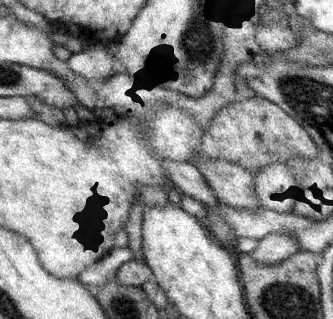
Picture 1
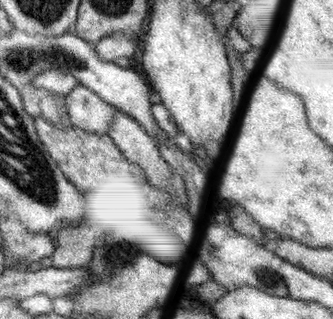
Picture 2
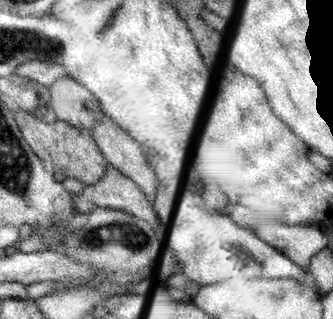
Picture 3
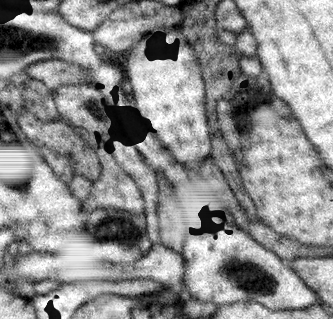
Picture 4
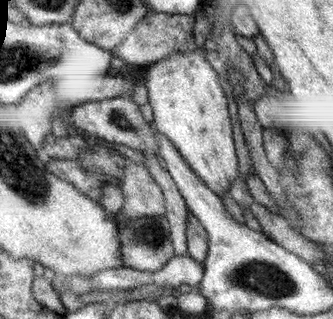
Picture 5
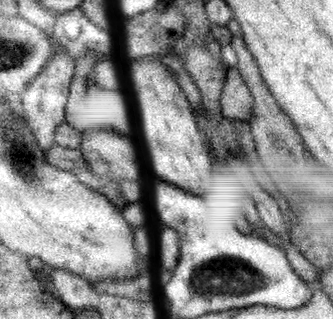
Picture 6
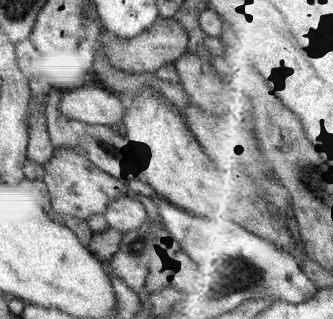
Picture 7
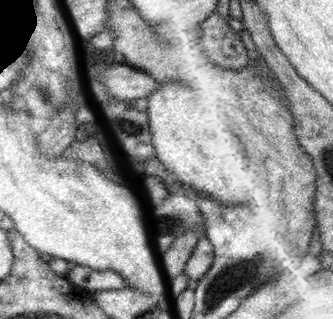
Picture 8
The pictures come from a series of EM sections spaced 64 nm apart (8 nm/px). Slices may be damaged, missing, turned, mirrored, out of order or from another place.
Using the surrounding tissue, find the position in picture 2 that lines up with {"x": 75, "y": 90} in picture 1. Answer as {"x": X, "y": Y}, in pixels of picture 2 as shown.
{"x": 213, "y": 247}

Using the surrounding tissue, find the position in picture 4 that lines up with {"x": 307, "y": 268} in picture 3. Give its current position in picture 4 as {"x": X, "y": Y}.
{"x": 331, "y": 299}

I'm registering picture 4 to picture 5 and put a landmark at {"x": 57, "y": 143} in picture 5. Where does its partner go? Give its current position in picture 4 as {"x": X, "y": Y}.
{"x": 37, "y": 124}

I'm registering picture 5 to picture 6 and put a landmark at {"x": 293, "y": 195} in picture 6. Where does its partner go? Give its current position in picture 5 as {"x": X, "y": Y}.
{"x": 320, "y": 206}

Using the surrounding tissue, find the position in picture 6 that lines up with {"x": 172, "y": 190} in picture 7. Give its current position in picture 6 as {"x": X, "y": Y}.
{"x": 162, "y": 174}

